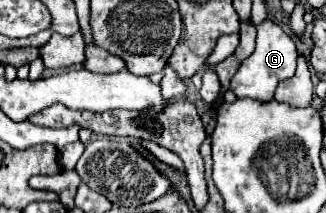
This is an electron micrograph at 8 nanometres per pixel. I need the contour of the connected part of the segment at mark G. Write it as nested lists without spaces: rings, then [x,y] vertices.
[[[266,18],[262,24],[256,26],[256,48],[254,52],[240,64],[238,72],[230,80],[230,90],[238,98],[254,98],[260,96],[258,100],[268,102],[272,100],[272,94],[278,86],[278,82],[291,78],[296,71],[298,50],[294,46],[294,40],[278,26],[278,22]]]

